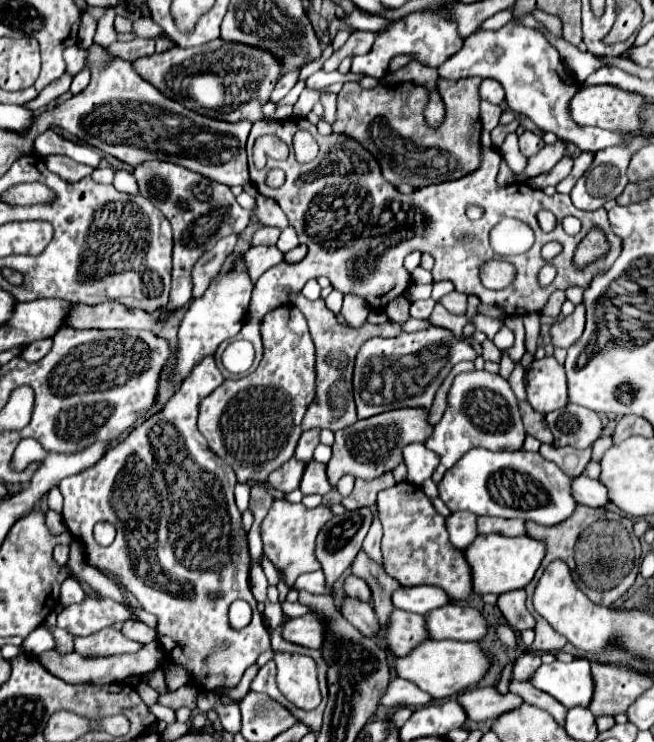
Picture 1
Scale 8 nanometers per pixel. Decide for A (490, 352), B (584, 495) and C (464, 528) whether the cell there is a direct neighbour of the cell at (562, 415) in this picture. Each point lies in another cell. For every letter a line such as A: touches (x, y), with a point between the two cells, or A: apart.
A: apart
B: apart
C: apart

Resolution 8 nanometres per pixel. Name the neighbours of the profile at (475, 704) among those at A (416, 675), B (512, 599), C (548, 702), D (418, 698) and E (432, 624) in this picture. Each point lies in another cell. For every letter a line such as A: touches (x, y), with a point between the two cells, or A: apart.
A: touches (464, 689)
B: apart
C: touches (517, 694)
D: apart
E: apart

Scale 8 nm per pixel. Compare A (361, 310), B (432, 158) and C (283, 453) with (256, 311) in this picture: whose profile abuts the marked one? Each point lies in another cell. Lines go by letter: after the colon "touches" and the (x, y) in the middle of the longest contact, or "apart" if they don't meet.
A: touches (360, 297)
B: touches (369, 153)
C: touches (262, 344)

